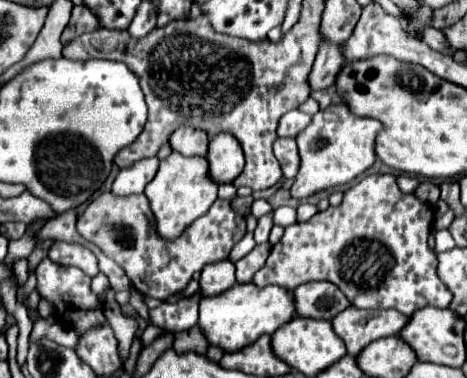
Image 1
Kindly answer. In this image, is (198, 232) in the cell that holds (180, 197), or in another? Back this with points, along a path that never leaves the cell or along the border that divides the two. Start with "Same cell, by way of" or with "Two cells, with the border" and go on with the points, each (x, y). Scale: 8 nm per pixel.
Two cells, with the border (171, 239), (178, 238), (182, 232), (186, 231), (190, 224), (194, 223), (194, 220), (209, 212), (210, 206), (214, 202)

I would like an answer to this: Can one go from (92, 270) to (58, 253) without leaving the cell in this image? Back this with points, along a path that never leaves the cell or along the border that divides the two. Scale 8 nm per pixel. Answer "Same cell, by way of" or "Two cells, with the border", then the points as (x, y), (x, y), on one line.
Same cell, by way of (76, 255)

